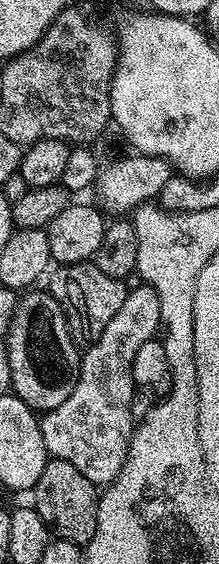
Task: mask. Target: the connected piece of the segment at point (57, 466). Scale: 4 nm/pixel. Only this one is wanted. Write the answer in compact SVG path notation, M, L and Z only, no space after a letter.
M49 457L46 468L42 468L42 476L38 476L38 484L34 491L34 505L38 516L46 520L48 529L62 542L74 542L87 544L94 536L94 528L98 524L98 504L100 494L98 487L74 464L70 464L61 458Z

